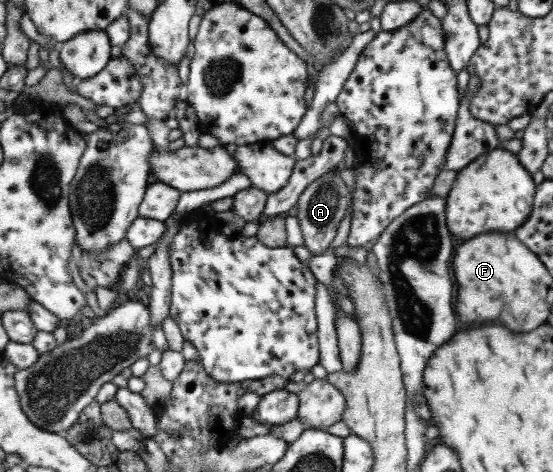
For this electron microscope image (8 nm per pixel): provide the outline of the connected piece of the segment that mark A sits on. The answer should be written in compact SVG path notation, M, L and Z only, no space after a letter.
M340 168L327 172L323 177L316 179L310 186L305 188L304 194L298 201L299 224L303 233L304 245L312 255L321 255L325 249L333 243L337 229L341 221L345 219L349 205L352 205L353 193L345 179L341 177Z

